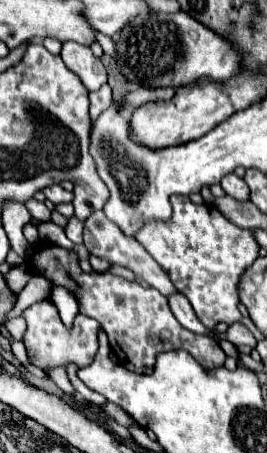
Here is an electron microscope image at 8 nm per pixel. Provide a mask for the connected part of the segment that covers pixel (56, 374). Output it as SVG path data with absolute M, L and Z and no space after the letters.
M49 369L49 373L47 373L53 381L55 381L55 385L63 391L63 393L69 393L69 395L75 395L77 391L75 391L75 387L71 385L71 381L67 379L67 375L61 371L61 369Z

